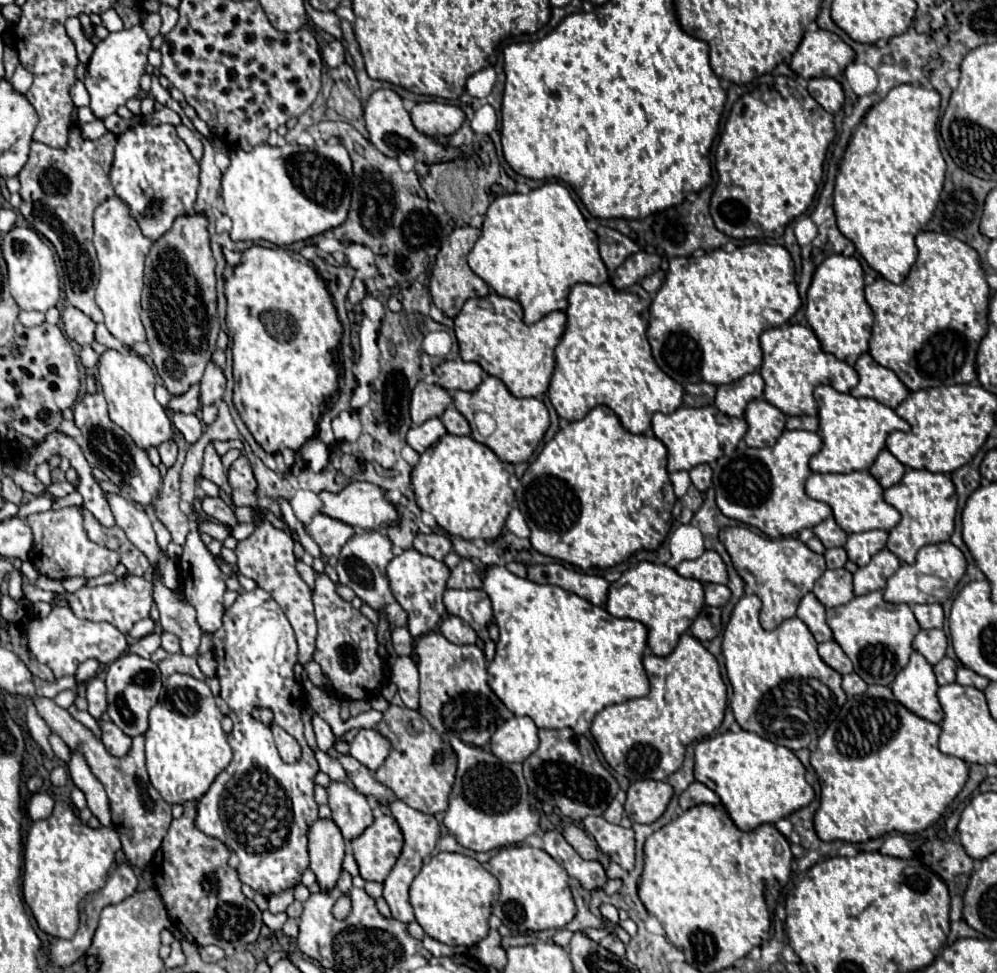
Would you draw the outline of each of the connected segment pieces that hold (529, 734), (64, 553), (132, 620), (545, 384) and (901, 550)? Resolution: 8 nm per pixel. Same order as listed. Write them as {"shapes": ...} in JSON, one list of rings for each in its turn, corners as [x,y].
{"shapes":[[[[511,717],[491,737],[491,753],[507,763],[525,761],[537,745],[537,725],[531,717]]],[[[63,507],[63,509],[49,509],[43,513],[35,513],[27,517],[27,523],[33,531],[33,549],[29,559],[33,567],[51,579],[67,579],[67,577],[97,577],[107,571],[115,571],[119,565],[119,555],[111,549],[105,549],[93,543],[87,537],[83,527],[83,507]]],[[[125,575],[121,579],[117,579],[111,585],[101,585],[101,587],[81,587],[75,593],[57,593],[57,599],[53,599],[53,603],[57,603],[59,599],[65,599],[69,603],[69,609],[81,617],[81,619],[89,619],[89,621],[105,621],[111,623],[113,627],[117,627],[123,635],[127,635],[131,631],[131,627],[149,617],[149,609],[153,605],[153,583],[149,583],[143,577],[135,577],[135,575]]],[[[489,293],[485,297],[469,299],[463,305],[461,313],[455,317],[455,335],[463,361],[479,363],[485,373],[499,377],[515,397],[539,397],[549,389],[549,381],[555,369],[555,347],[561,341],[565,323],[567,323],[567,315],[563,311],[555,311],[543,317],[541,321],[527,325],[523,321],[523,307],[519,305],[519,301],[501,297],[497,293]]],[[[909,469],[897,485],[885,489],[885,501],[901,513],[901,523],[889,531],[887,541],[887,549],[893,551],[901,561],[913,565],[915,555],[923,545],[949,541],[955,529],[957,513],[957,491],[949,475],[927,473],[925,469]]]]}

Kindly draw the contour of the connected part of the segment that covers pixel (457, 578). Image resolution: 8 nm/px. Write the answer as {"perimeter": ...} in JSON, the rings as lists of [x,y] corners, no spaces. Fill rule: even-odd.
{"perimeter":[[[461,559],[461,563],[451,571],[447,585],[451,589],[481,589],[485,565],[477,565],[471,559]],[[479,571],[479,573],[477,573]]]}

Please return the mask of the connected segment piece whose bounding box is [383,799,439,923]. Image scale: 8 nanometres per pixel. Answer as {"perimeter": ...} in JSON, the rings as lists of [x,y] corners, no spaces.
{"perimeter":[[[393,801],[389,803],[389,809],[393,813],[393,817],[397,819],[403,835],[405,835],[405,845],[403,845],[403,851],[397,859],[397,865],[391,869],[389,877],[385,879],[385,889],[383,889],[383,897],[385,901],[389,903],[391,907],[391,915],[403,923],[411,923],[415,921],[415,915],[413,915],[413,907],[409,903],[409,885],[411,881],[415,879],[415,875],[421,871],[421,865],[423,865],[423,859],[427,855],[431,855],[431,851],[435,849],[435,843],[439,839],[439,823],[435,819],[435,815],[427,815],[427,813],[421,813],[409,805],[405,805],[403,801]]]}

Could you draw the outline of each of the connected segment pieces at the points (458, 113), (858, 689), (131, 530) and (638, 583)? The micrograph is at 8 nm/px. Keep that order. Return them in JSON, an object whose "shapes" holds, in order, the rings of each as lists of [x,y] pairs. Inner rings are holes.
{"shapes":[[[[427,101],[417,103],[411,109],[411,119],[415,129],[421,133],[427,133],[431,137],[441,135],[453,135],[465,121],[463,109],[451,103],[439,103],[439,101]]],[[[849,673],[843,675],[843,689],[849,697],[853,697],[853,695],[861,695],[867,689],[867,683],[857,673]]],[[[105,493],[105,499],[117,519],[117,525],[127,533],[129,541],[145,553],[149,563],[155,567],[161,561],[161,551],[155,541],[155,533],[151,527],[151,519],[145,511],[141,511],[133,501],[125,499],[119,493]]],[[[643,561],[637,567],[625,571],[619,581],[611,583],[611,593],[605,609],[613,617],[627,617],[641,621],[649,629],[647,643],[651,651],[659,657],[665,657],[675,649],[679,637],[691,627],[691,619],[695,621],[703,605],[705,593],[701,581],[685,579],[673,567]]]]}

